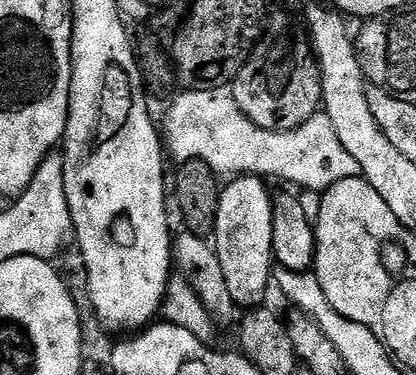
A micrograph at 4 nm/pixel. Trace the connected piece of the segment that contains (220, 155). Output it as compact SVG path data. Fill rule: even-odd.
M229 86L203 91L183 90L170 103L164 127L164 147L178 158L178 161L199 159L214 171L215 176L237 177L256 175L283 179L295 183L299 189L325 192L336 181L356 179L361 176L356 157L340 145L336 129L314 127L313 122L305 123L296 131L265 131L256 126L234 100Z

